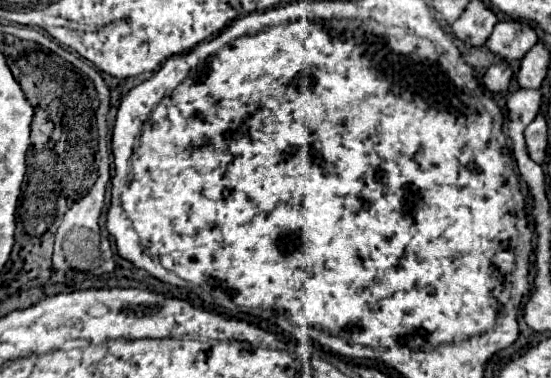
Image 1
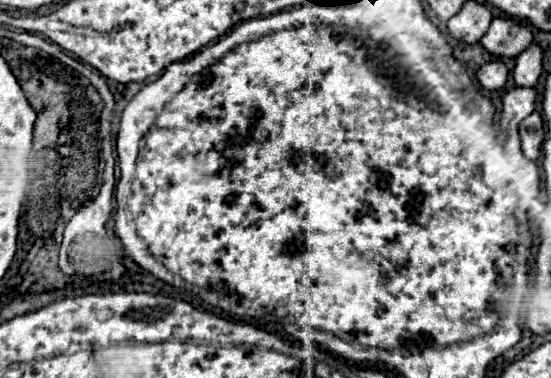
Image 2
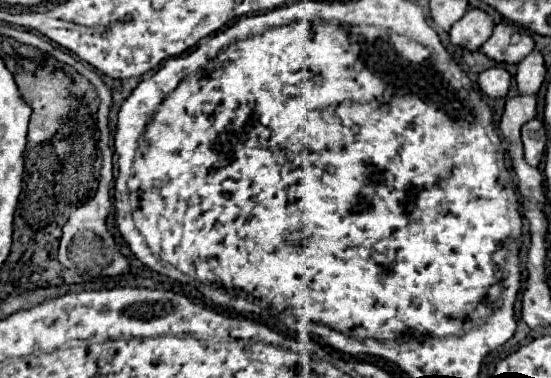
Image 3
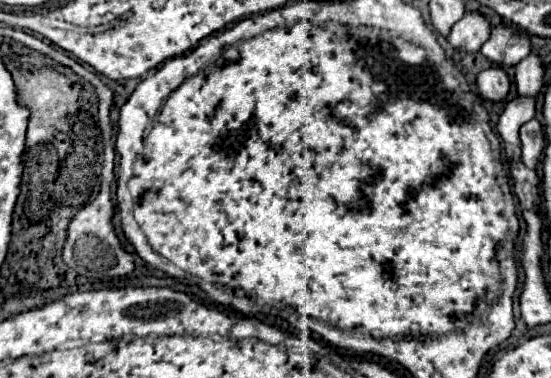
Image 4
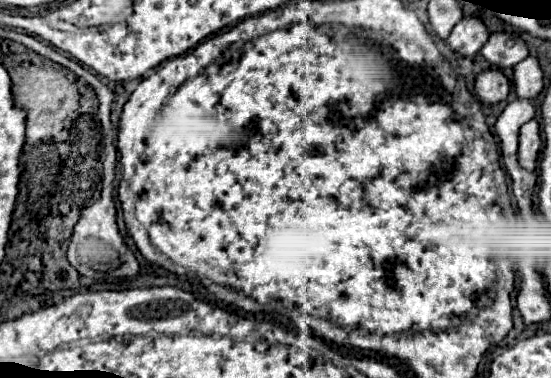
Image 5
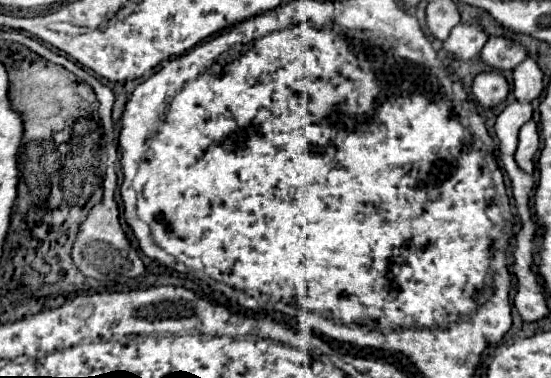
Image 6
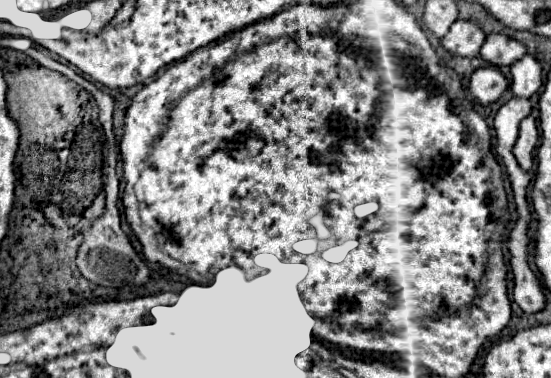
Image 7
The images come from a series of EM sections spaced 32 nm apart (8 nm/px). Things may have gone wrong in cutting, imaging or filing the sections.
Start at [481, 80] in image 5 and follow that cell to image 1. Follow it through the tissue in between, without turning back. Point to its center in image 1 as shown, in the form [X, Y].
[498, 78]

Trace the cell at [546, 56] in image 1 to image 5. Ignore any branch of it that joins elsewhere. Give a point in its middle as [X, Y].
[528, 75]

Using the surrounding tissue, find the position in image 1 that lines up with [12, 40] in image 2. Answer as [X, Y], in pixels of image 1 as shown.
[8, 35]

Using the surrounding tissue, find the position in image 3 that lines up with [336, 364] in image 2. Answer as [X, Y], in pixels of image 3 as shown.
[332, 359]

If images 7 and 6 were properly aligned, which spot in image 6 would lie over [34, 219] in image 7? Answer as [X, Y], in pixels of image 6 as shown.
[34, 213]

